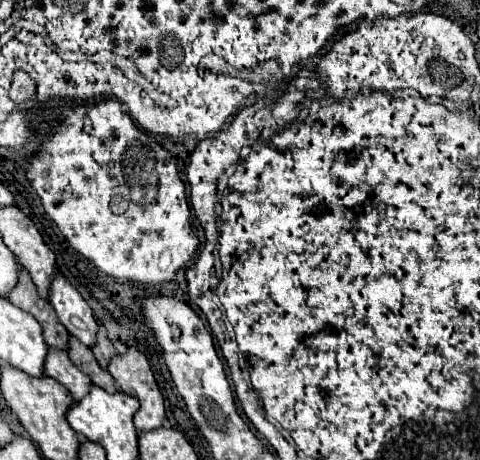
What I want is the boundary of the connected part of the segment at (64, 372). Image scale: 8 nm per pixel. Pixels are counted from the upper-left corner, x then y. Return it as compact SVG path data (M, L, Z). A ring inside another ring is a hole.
M49 348L47 350L45 374L59 380L73 394L75 400L81 400L81 396L85 396L85 392L91 384L89 376L85 376L77 366L73 366L67 352L59 350L59 348Z

